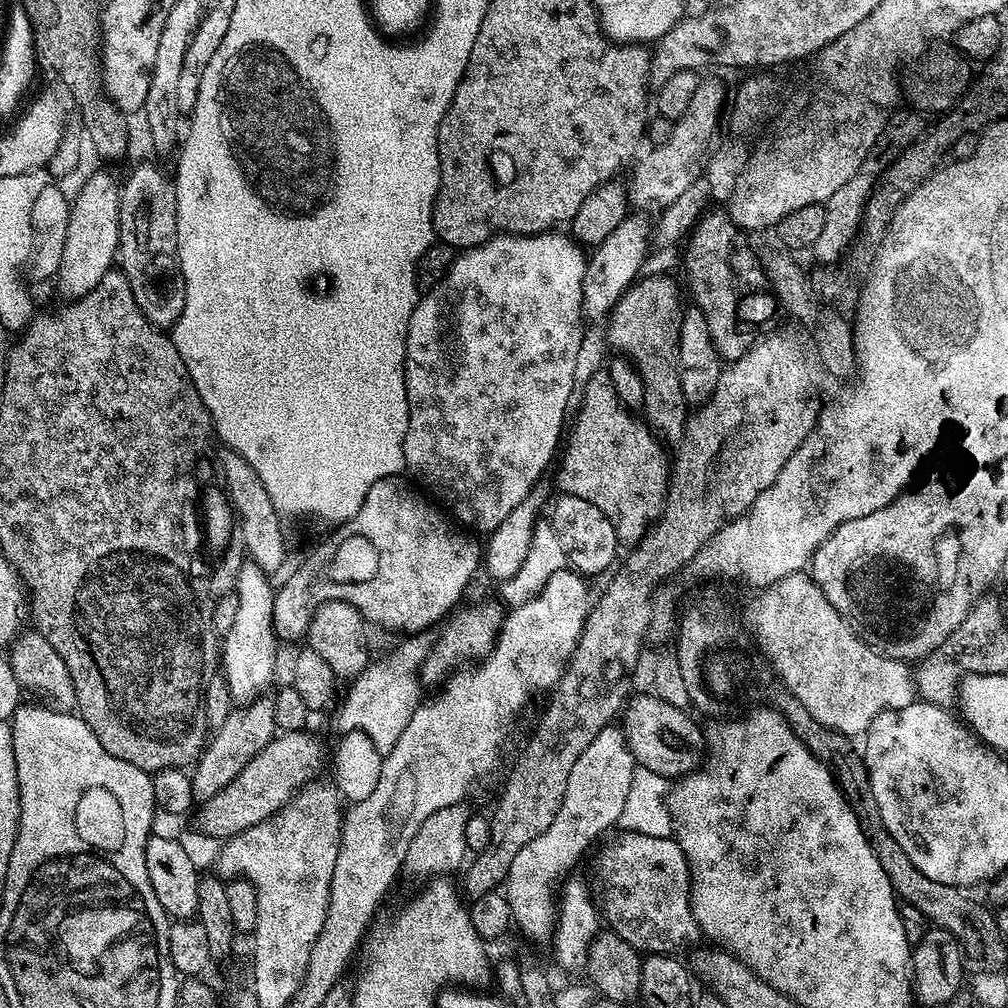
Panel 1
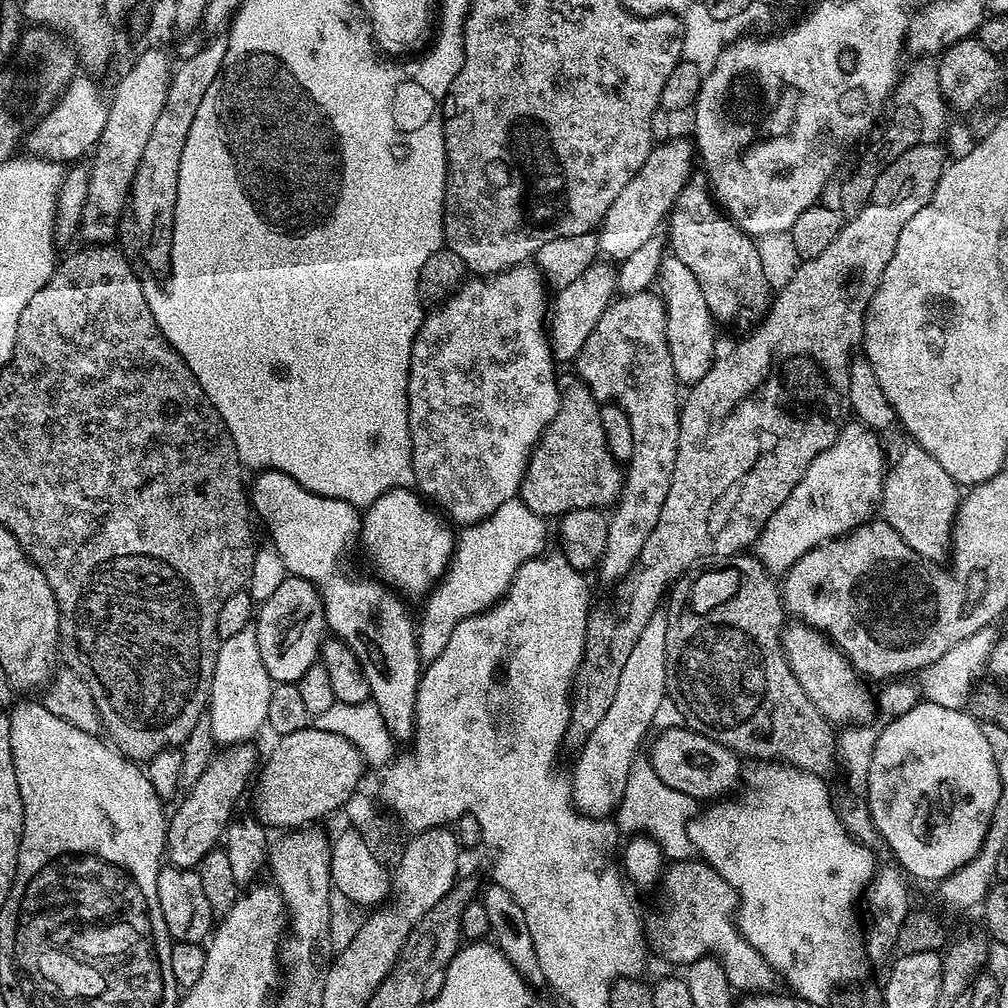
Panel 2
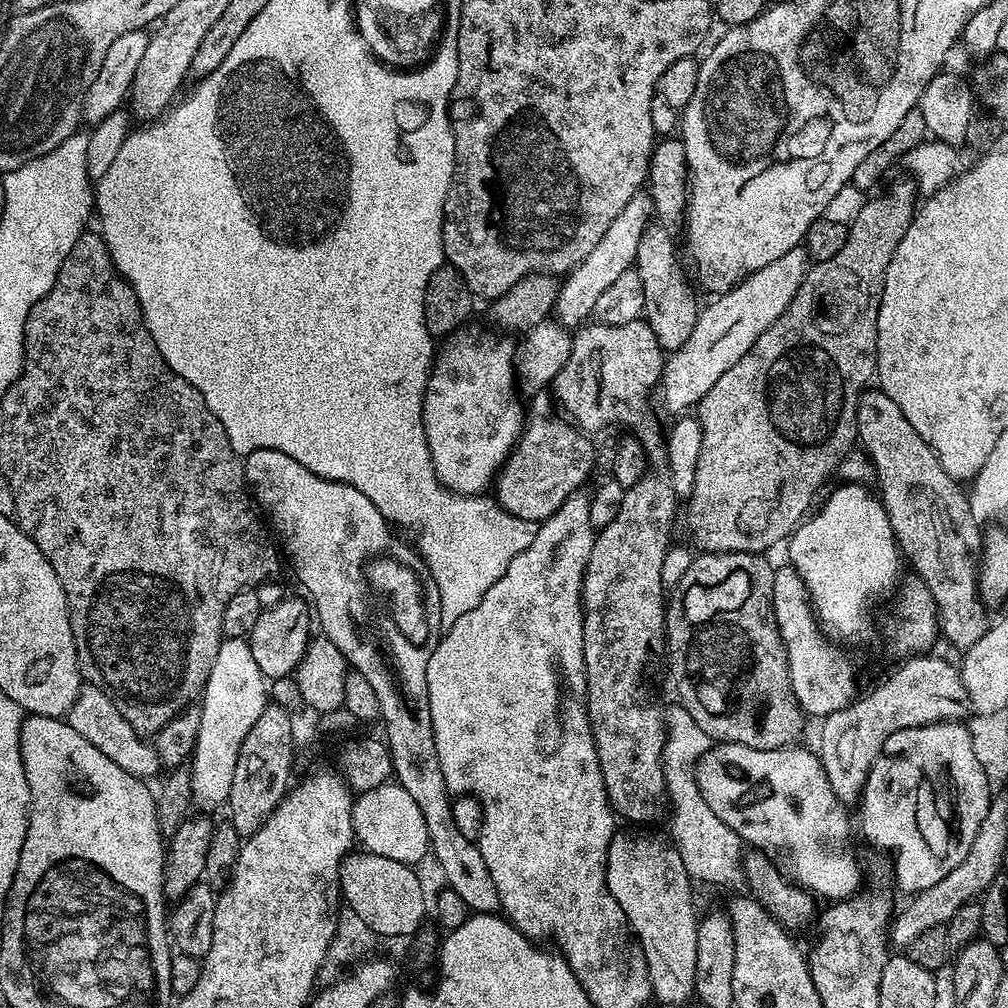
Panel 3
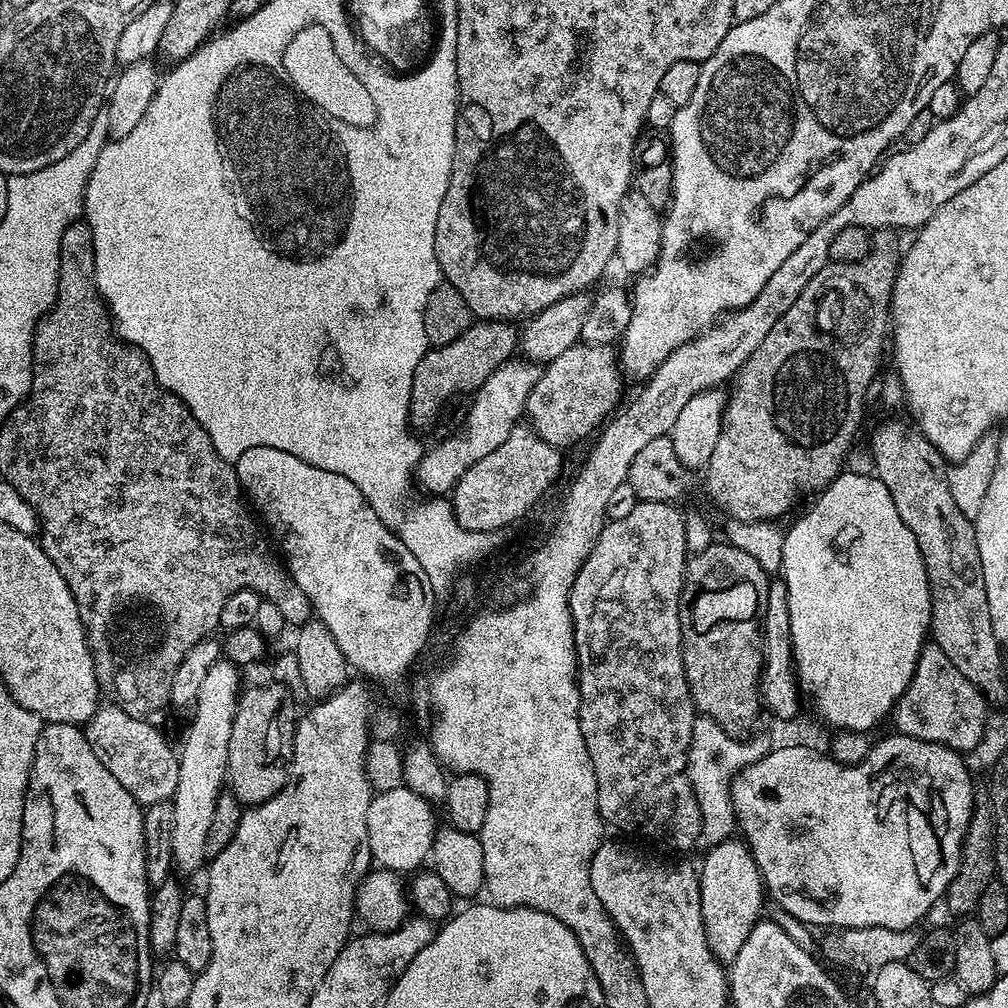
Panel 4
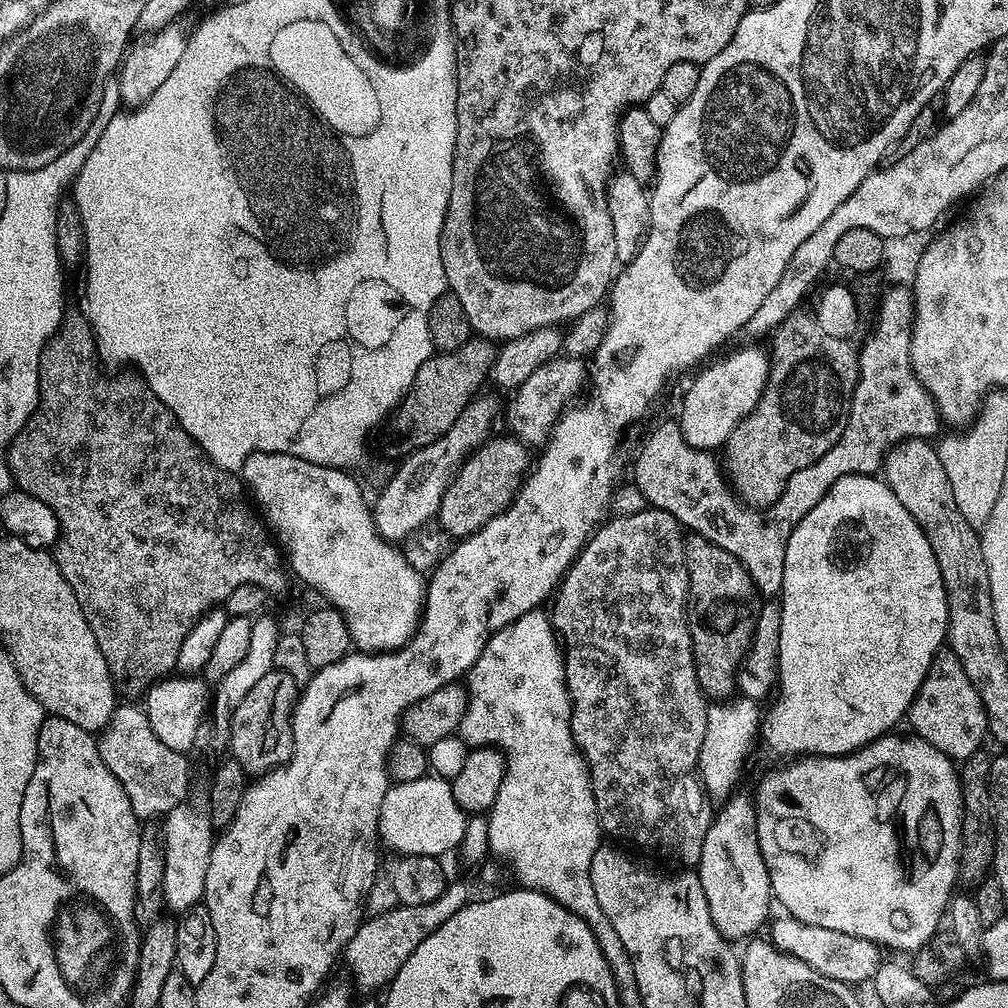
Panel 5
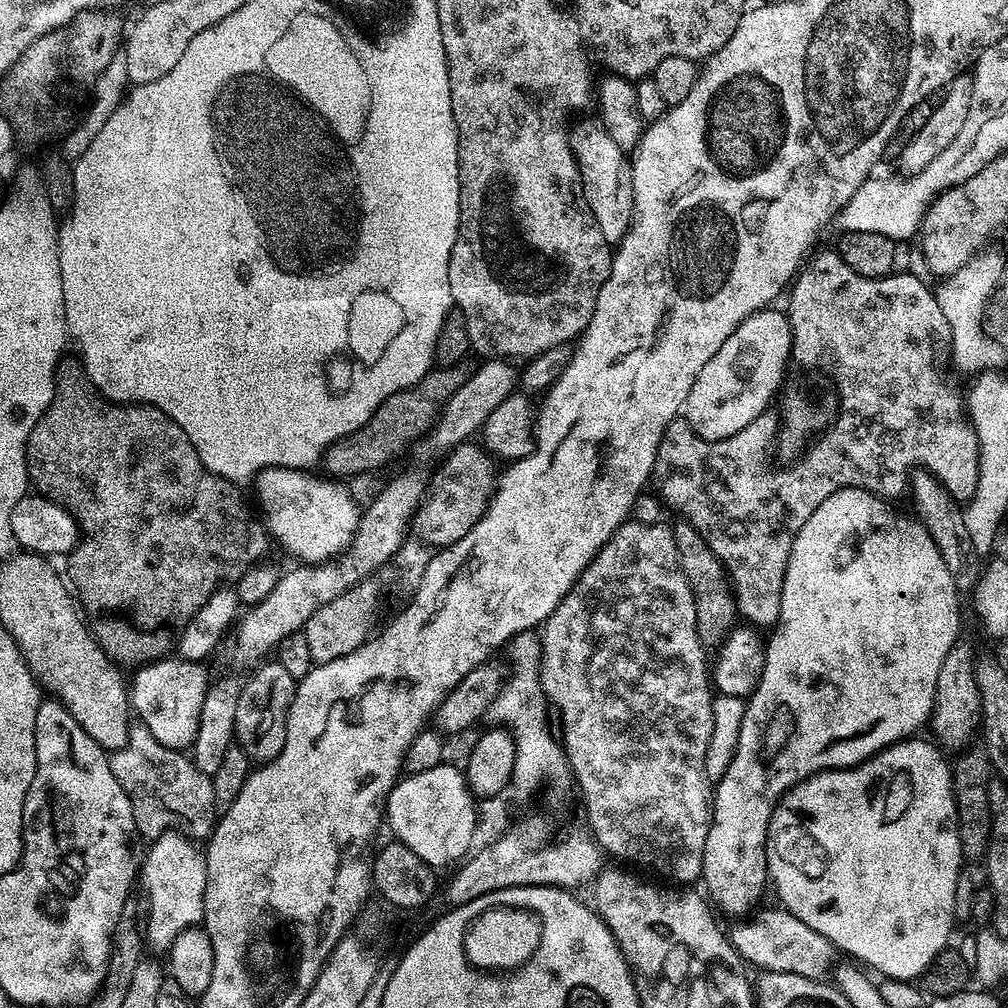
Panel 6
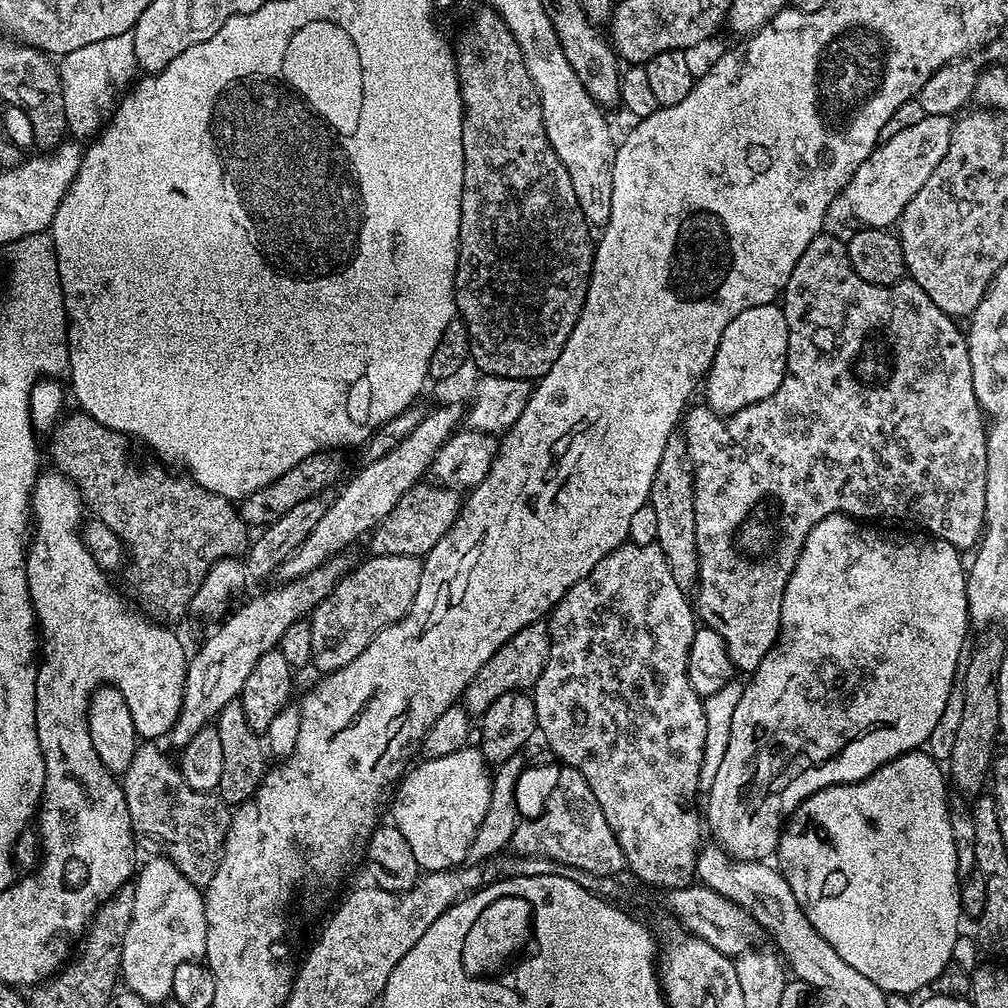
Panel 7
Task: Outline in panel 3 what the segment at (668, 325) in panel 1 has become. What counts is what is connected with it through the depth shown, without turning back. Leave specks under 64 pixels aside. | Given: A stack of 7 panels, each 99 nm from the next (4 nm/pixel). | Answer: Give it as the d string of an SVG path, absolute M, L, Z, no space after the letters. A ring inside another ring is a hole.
M647 319L626 322L624 326L592 322L581 327L571 339L570 356L554 381L554 400L564 407L563 415L585 434L600 432L607 424L629 424L636 439L644 444L649 465L653 469L667 469L665 433L662 428L660 432L655 418L648 413L648 399L653 399L657 391L666 353ZM649 471L634 486L630 486L622 498L622 510L614 517L610 526L599 529L598 535L590 550L588 564L584 567L584 585L580 591L580 599L584 606L584 669L586 670L586 682L588 683L588 717L594 734L594 742L600 759L602 778L606 786L608 800L612 803L612 811L621 821L629 820L632 826L652 826L660 815L666 812L666 789L664 787L664 762L666 759L666 716L659 712L652 704L644 701L644 667L648 664L648 655L656 643L665 639L664 617L666 615L666 589L662 584L662 564L666 558L668 549L673 543L671 532L676 524L676 504L678 497L674 494L674 486L670 483L663 471Z

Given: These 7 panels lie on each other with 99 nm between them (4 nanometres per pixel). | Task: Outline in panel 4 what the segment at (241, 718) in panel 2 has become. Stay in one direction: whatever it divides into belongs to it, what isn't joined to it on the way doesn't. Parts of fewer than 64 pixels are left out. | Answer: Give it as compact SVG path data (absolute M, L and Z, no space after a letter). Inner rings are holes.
M227 658L214 662L198 691L192 725L184 745L179 745L180 777L171 802L174 806L173 858L175 867L184 872L196 872L206 864L206 834L210 834L210 821L214 819L214 806L228 779L230 730L234 726L236 708L240 703L241 669Z

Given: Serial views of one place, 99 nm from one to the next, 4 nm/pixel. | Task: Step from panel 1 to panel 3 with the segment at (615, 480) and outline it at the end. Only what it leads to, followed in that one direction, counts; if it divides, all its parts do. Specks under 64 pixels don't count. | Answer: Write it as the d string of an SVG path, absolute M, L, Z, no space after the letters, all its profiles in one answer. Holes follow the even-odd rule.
M547 391L531 397L526 408L524 431L496 473L495 502L523 520L541 522L550 518L572 494L585 487L596 460L596 452L588 441L591 439L575 424L559 415L556 417L552 408L554 400Z

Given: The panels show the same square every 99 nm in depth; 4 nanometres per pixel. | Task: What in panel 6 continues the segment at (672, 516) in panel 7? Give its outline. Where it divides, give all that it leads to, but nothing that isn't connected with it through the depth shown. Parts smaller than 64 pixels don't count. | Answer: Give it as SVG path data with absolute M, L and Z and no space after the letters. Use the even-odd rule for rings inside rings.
M687 522L675 525L676 549L680 555L680 569L686 574L690 590L694 594L694 606L696 607L696 625L700 641L706 646L717 645L721 638L729 633L738 620L732 589L728 583L728 575L719 558L710 550L710 546L694 530L694 526Z

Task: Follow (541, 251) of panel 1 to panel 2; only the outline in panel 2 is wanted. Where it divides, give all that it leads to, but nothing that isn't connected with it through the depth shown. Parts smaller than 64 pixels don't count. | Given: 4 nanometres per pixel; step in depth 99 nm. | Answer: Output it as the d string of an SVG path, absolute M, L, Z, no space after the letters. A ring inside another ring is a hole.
M525 262L515 264L513 268L507 268L505 272L497 272L496 275L487 278L465 279L460 289L448 297L443 304L433 307L420 324L416 341L410 352L408 379L408 425L414 484L421 497L427 498L437 509L445 508L457 520L457 525L476 524L479 520L485 520L498 506L502 506L502 502L517 499L520 482L524 477L524 471L528 468L528 460L532 457L532 449L539 442L544 428L552 421L554 414L558 414L560 385L558 371L556 372L558 364L553 359L552 347L549 344L549 329L546 327L546 317L549 312L550 292L546 287L546 281L540 275L539 268Z

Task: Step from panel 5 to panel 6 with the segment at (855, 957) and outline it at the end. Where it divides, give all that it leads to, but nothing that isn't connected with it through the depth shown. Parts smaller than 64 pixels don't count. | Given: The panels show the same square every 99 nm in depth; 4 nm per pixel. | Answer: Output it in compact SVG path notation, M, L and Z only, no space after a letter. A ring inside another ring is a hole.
M780 906L775 907L768 908L765 912L756 912L749 920L737 919L740 921L733 926L732 932L730 928L730 939L740 959L753 969L760 968L764 972L785 972L820 980L828 959L834 955L832 945L826 938L822 938L822 934L810 930L806 922L794 918L792 912Z

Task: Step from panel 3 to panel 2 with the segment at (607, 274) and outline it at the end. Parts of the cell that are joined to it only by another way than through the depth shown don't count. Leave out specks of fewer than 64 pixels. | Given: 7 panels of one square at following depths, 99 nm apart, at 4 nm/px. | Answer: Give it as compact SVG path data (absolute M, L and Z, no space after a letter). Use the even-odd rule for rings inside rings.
M669 138L657 143L646 158L642 170L626 182L622 194L614 198L614 206L606 210L604 219L598 229L600 237L600 252L608 255L607 259L619 262L630 258L634 250L642 247L652 235L661 231L662 225L668 219L668 211L678 198L682 186L692 177L694 171L694 144L691 139L676 140Z

